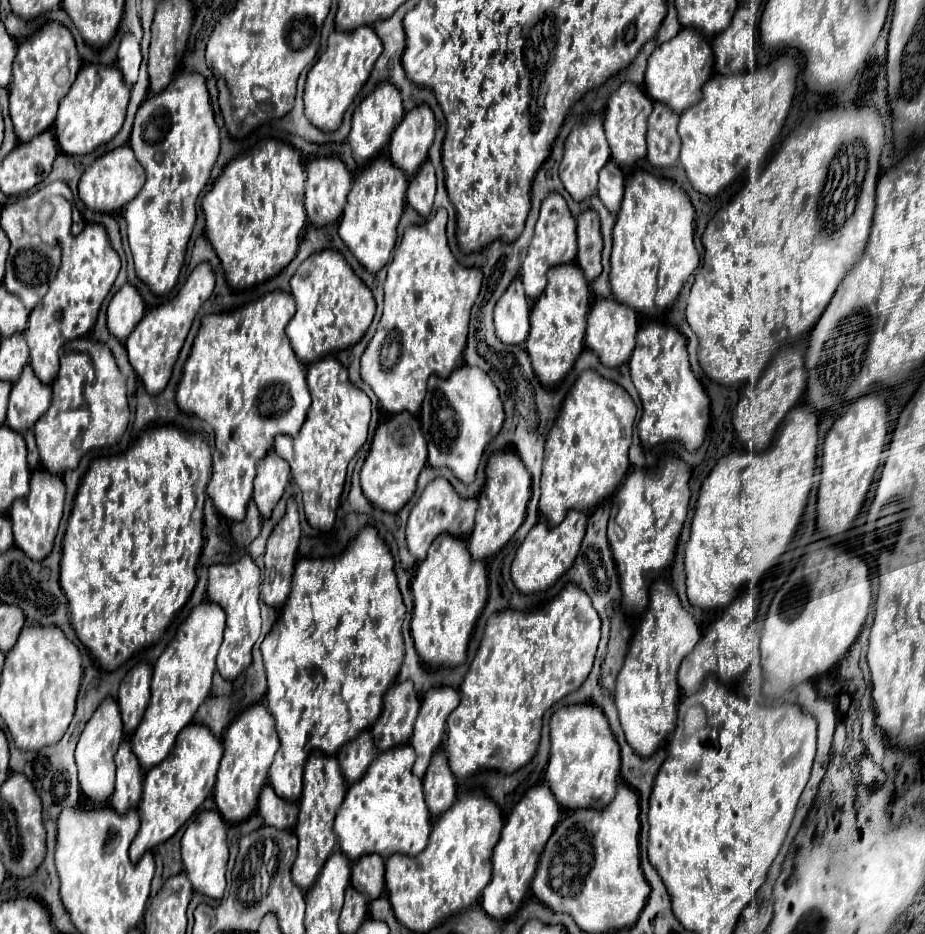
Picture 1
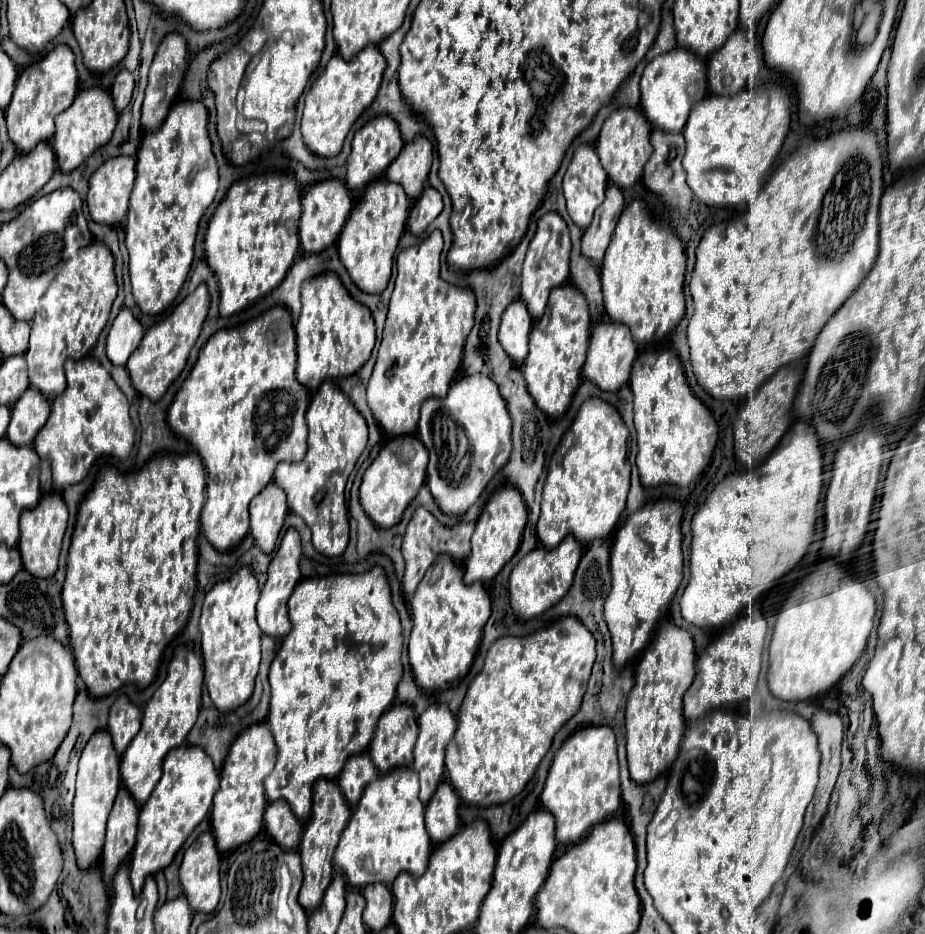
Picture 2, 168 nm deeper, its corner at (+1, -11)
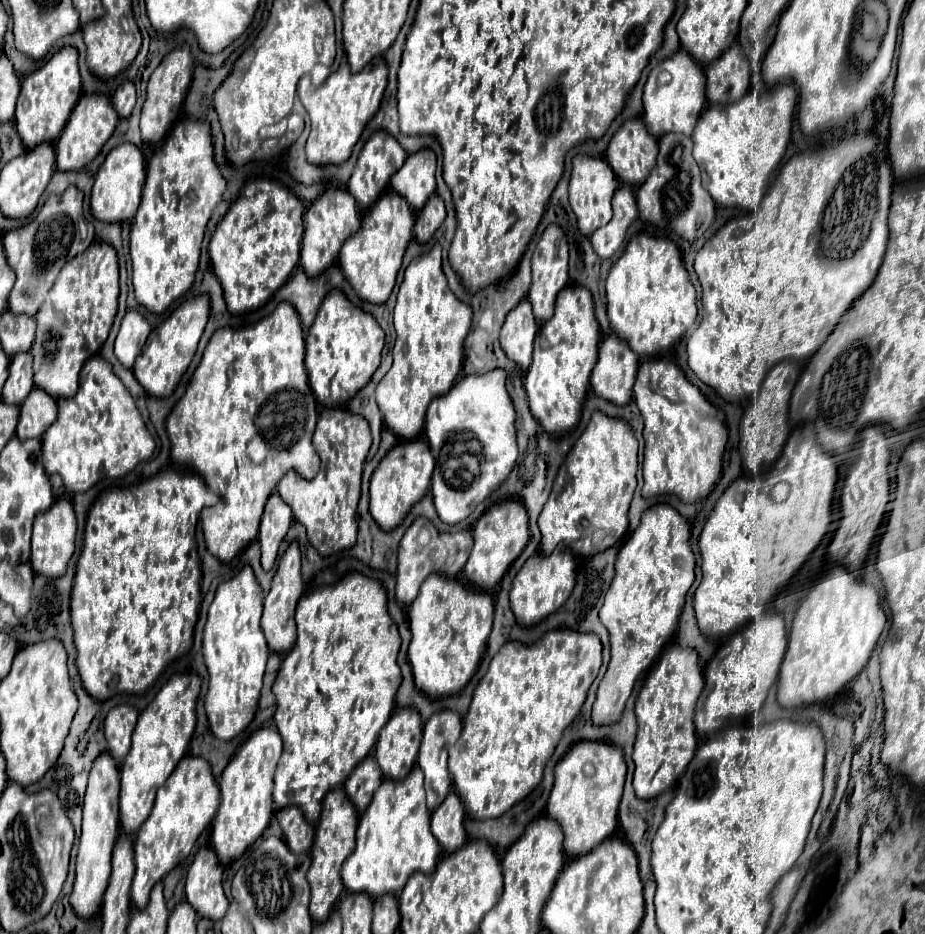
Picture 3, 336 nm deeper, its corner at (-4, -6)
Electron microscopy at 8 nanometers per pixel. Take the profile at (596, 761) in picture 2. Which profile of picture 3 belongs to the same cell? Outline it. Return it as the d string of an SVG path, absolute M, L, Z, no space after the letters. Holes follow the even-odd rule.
M577 742L557 762L555 784L547 802L547 816L563 828L565 854L587 854L615 832L625 772L627 766L623 750L609 742Z

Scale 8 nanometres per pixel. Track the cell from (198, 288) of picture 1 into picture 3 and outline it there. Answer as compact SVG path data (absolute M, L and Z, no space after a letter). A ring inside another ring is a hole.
M197 296L189 302L183 302L167 320L163 320L147 338L145 348L141 350L141 354L135 360L133 366L133 374L139 380L139 384L145 388L145 392L149 396L157 396L157 398L167 398L173 394L175 386L179 384L181 376L185 374L185 370L189 368L195 350L197 350L197 342L203 334L203 328L207 324L209 318L209 298Z

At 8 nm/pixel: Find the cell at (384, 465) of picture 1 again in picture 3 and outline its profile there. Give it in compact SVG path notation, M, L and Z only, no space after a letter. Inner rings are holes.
M423 440L401 442L387 452L387 456L381 460L377 470L373 472L371 486L369 486L369 494L371 494L369 512L381 530L393 530L395 526L399 526L403 518L407 516L407 512L427 494L433 466L435 466L433 454Z

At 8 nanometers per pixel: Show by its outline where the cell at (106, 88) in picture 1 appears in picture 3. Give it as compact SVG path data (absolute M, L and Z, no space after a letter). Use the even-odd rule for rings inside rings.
M85 94L79 104L73 108L73 114L69 116L69 122L65 130L61 132L57 140L57 170L61 172L75 172L85 168L103 148L103 144L109 140L117 126L117 112L113 110L113 104L107 96L97 94Z

